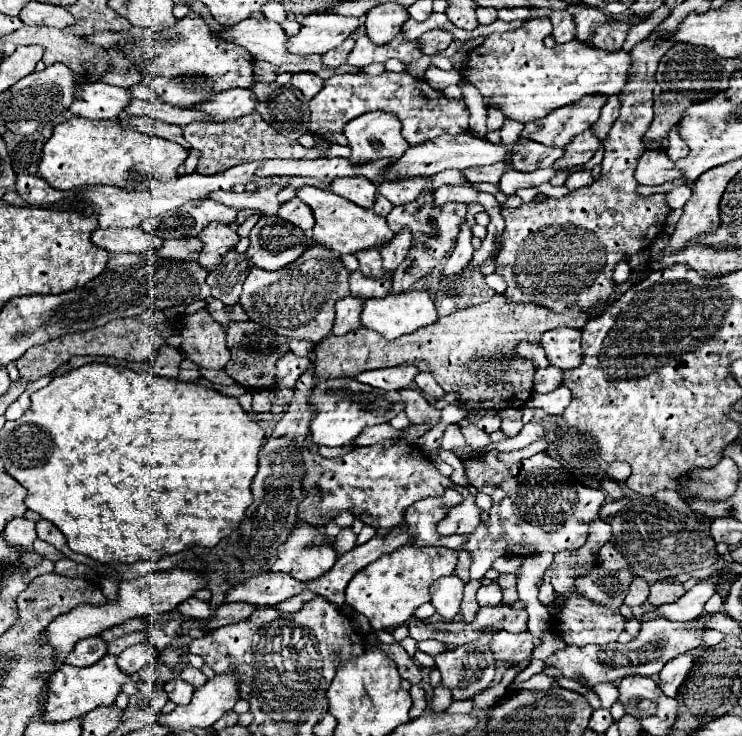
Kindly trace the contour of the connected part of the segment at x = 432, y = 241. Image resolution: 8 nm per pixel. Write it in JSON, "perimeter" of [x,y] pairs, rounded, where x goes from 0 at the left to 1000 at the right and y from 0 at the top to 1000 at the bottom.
{"perimeter":[[[570,260],[561,274],[554,274],[536,283],[531,283],[520,302],[531,318],[536,318],[544,307],[553,310],[555,315],[558,334],[553,337],[550,348],[531,370],[528,380],[528,397],[554,395],[558,383],[563,383],[569,376],[578,374],[584,365],[604,348],[604,342],[612,340],[615,334],[615,321],[620,313],[620,304],[628,299],[628,277],[598,277],[596,283],[584,280],[585,266],[582,261]]]}

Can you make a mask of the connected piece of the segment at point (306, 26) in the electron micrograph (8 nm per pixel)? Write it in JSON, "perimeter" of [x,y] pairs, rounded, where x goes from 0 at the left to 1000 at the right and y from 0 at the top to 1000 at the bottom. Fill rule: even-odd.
{"perimeter":[[[439,16],[415,19],[404,33],[404,43],[388,54],[388,71],[402,76],[434,76],[442,68],[458,63],[480,38],[482,27],[474,22],[456,22]]]}

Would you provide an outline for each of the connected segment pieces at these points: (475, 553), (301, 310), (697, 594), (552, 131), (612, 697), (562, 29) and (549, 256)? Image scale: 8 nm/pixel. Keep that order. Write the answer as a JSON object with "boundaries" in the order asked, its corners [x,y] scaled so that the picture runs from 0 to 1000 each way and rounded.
{"boundaries":[[[[655,617],[647,622],[625,625],[625,636],[628,636],[628,647],[633,658],[664,678],[658,707],[647,712],[636,726],[593,728],[588,723],[590,709],[600,702],[604,693],[624,681],[623,673],[605,663],[594,675],[578,675],[555,685],[547,693],[550,712],[544,715],[544,720],[539,715],[534,720],[526,720],[520,731],[504,728],[493,739],[474,745],[472,750],[466,750],[464,755],[453,761],[453,766],[447,769],[447,774],[442,774],[442,780],[420,791],[399,791],[399,785],[388,780],[375,780],[375,777],[345,780],[340,788],[334,788],[334,793],[311,799],[303,808],[305,818],[332,815],[342,823],[372,823],[375,818],[383,818],[404,807],[407,802],[420,802],[423,807],[439,813],[442,818],[461,823],[464,802],[469,791],[477,785],[477,780],[482,780],[499,764],[509,761],[515,753],[526,753],[547,736],[558,736],[561,742],[601,742],[609,747],[631,747],[636,753],[633,783],[636,788],[647,788],[655,780],[655,774],[663,769],[663,764],[674,755],[714,755],[725,750],[749,753],[755,747],[774,747],[774,745],[787,742],[792,731],[795,709],[806,701],[806,693],[811,682],[817,679],[814,668],[768,652],[765,644],[755,636],[752,625],[739,622],[733,617],[725,617],[701,630],[693,630],[690,636],[668,625],[666,617]]],[[[423,332],[420,340],[412,340],[394,361],[383,361],[383,367],[361,370],[340,364],[321,413],[334,427],[334,435],[361,443],[372,454],[429,467],[450,443],[450,413],[472,399],[469,372],[472,367],[447,345],[447,340]]],[[[968,777],[965,783],[946,788],[933,802],[927,802],[916,815],[911,815],[906,821],[895,821],[889,826],[881,826],[881,832],[871,834],[868,842],[884,840],[884,837],[898,837],[900,842],[908,842],[908,845],[925,845],[925,842],[935,842],[935,840],[946,837],[949,821],[968,804],[973,785],[978,785],[978,780]]],[[[803,128],[784,133],[782,139],[749,147],[725,166],[712,166],[704,177],[704,188],[728,193],[733,198],[760,201],[776,182],[784,182],[809,160],[814,141],[817,130]]],[[[784,924],[782,928],[787,933],[796,936],[806,943],[806,948],[809,948],[809,954],[811,954],[811,962],[817,962],[817,965],[822,965],[822,962],[825,962],[825,957],[833,951],[833,940],[830,940],[830,933],[823,928],[794,931]]],[[[747,14],[741,16],[741,27],[744,27],[744,52],[749,60],[760,60],[768,57],[774,52],[774,24],[765,14]]],[[[879,43],[879,49],[849,68],[852,90],[846,92],[846,111],[833,128],[836,158],[814,190],[817,209],[830,215],[817,215],[811,242],[760,269],[736,269],[733,274],[717,272],[701,283],[677,283],[682,313],[668,345],[668,370],[685,383],[685,394],[679,397],[685,408],[720,410],[747,424],[757,424],[768,416],[792,421],[827,397],[827,361],[873,337],[895,310],[906,288],[895,264],[860,266],[854,231],[863,209],[871,204],[863,188],[868,188],[868,177],[873,177],[879,166],[884,92],[900,65],[906,65],[906,60],[892,57],[892,52]]]]}

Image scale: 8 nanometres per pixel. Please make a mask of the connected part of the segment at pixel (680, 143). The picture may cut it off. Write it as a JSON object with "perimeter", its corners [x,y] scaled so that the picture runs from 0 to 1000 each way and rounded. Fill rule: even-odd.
{"perimeter":[[[908,174],[908,177],[903,179],[903,185],[900,185],[900,215],[906,215],[906,220],[911,220],[911,217],[922,215],[925,209],[927,209],[927,198],[925,198],[925,193],[914,185],[914,177]]]}

